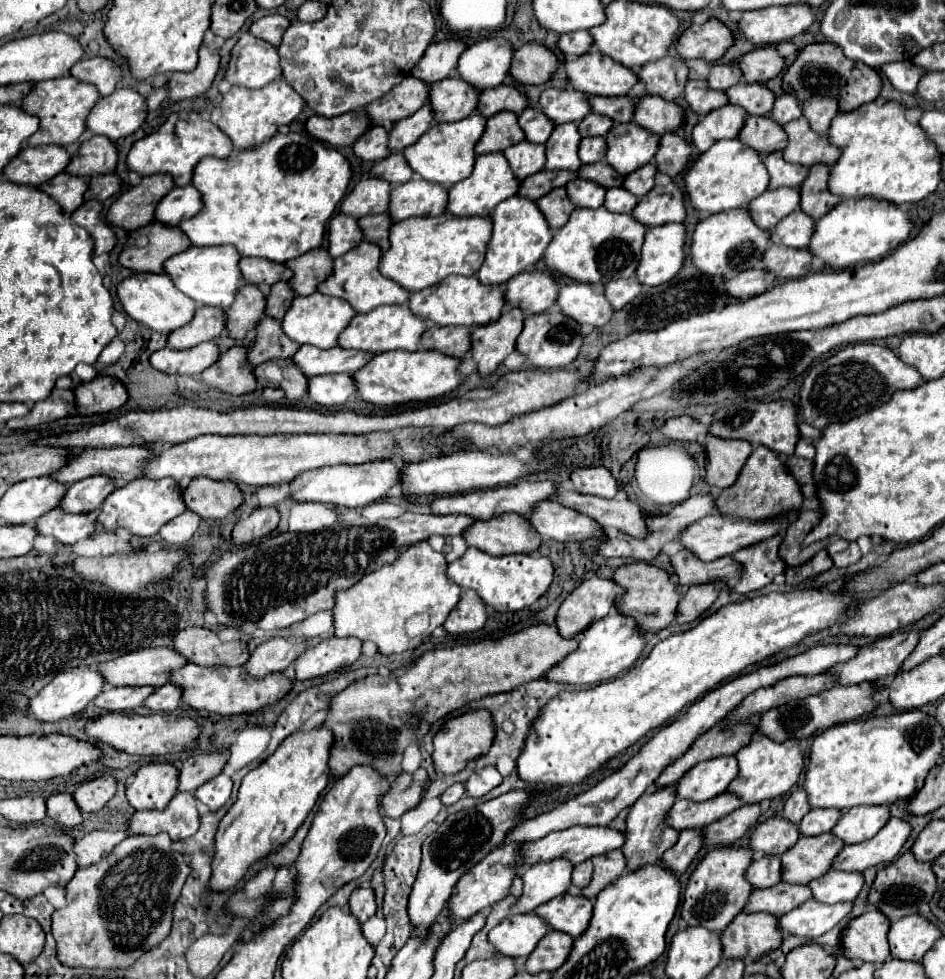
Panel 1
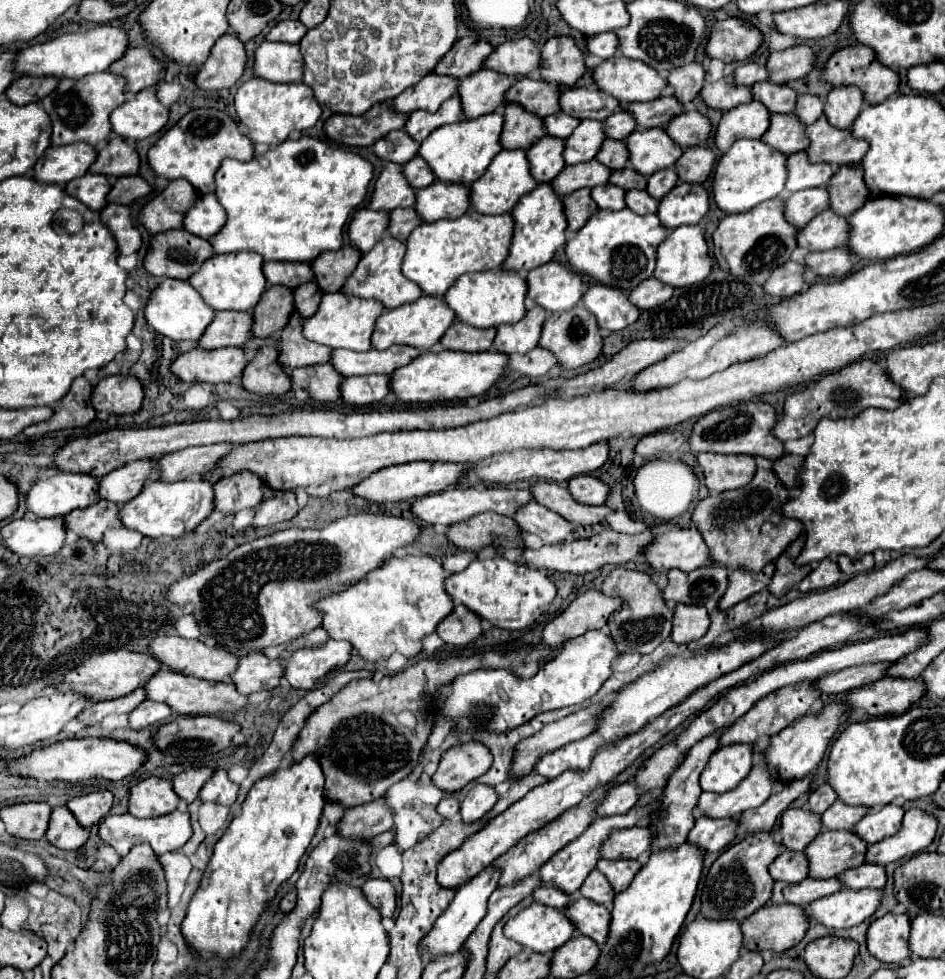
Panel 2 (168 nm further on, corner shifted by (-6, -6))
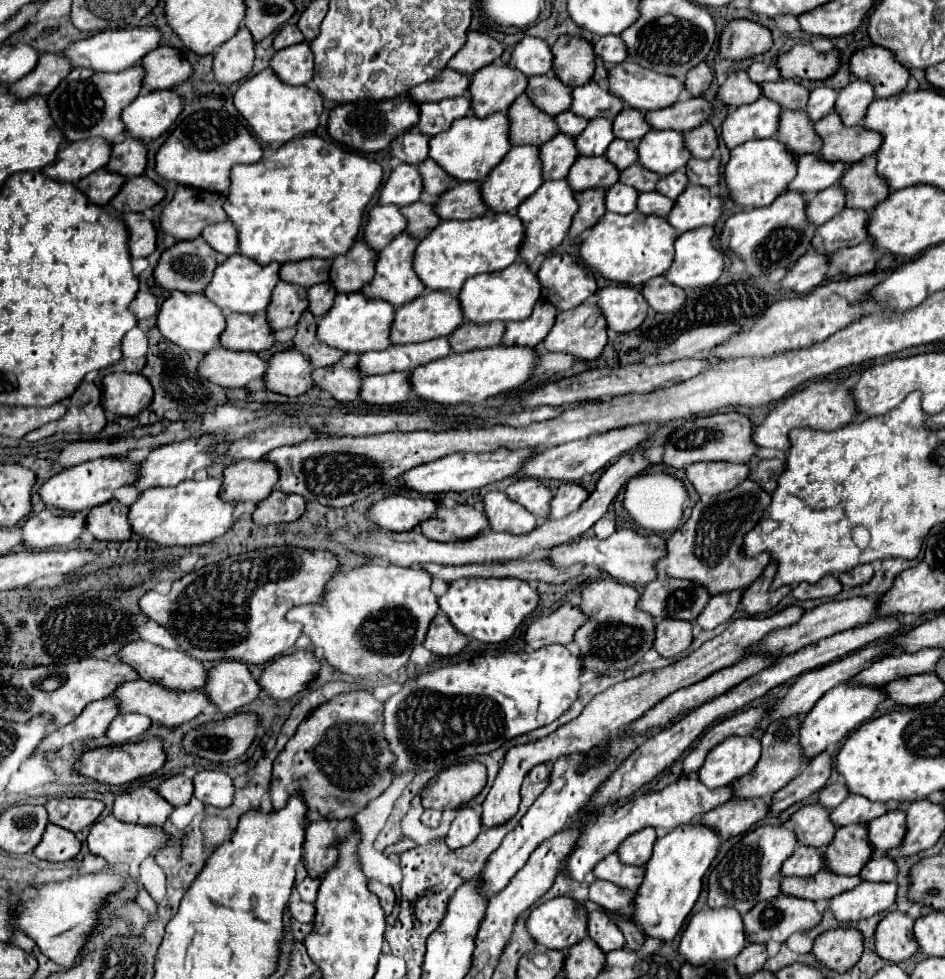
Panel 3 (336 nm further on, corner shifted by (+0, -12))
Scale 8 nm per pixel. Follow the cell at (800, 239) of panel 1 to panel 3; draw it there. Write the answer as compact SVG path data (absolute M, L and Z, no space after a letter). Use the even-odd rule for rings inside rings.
M846 208L826 224L818 226L812 246L816 250L834 254L836 250L856 246L868 240L868 216L870 212L858 208Z

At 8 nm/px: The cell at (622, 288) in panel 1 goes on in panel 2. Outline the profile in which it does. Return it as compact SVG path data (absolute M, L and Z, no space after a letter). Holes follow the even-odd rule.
M650 278L650 280L644 280L642 284L638 284L628 294L628 298L632 304L636 304L636 308L648 310L648 308L664 304L672 296L672 292L674 292L672 286L666 286L666 284L658 282L656 278Z

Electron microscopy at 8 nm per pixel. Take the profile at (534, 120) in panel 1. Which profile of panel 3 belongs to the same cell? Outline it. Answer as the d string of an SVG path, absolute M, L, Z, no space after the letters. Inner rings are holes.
M570 110L558 114L558 116L556 116L556 122L558 122L558 126L560 126L560 132L572 134L572 136L580 134L580 132L588 126L588 118L580 118L578 114L572 114Z

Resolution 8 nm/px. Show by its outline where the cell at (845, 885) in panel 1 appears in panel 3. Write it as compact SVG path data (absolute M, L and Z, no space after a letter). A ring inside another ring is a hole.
M874 854L860 872L862 880L868 880L868 882L892 882L896 880L896 874L898 874L898 866L886 854Z

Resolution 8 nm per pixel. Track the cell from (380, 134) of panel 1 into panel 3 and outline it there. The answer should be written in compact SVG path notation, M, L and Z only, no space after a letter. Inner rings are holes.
M408 130L392 142L390 154L406 164L420 164L428 158L428 142L428 136L420 134L418 130Z

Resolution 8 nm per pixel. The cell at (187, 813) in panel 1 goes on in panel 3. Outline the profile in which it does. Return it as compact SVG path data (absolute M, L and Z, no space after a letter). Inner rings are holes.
M112 814L94 822L87 837L87 846L92 854L106 858L108 862L128 862L130 860L130 876L138 878L138 864L148 856L164 848L168 834L162 828L154 826L136 826L116 820Z

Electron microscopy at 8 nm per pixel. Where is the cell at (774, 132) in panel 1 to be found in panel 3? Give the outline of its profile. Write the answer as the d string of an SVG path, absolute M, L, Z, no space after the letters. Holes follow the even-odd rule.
M784 110L780 116L780 128L776 136L794 154L820 152L822 138L816 134L812 120L802 110Z

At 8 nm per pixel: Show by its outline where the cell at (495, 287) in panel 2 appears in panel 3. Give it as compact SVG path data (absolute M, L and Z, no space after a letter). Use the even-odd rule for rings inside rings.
M516 260L506 270L478 274L476 278L468 278L466 284L462 286L462 292L458 298L462 304L464 318L470 322L484 324L484 322L492 322L492 320L502 320L502 322L524 320L532 314L532 308L534 308L536 300L540 298L540 282L526 262Z

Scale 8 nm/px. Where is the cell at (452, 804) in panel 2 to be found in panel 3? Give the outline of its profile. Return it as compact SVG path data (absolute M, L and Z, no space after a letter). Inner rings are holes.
M424 810L424 814L420 816L420 822L422 822L424 826L428 826L428 828L438 828L440 816L442 816L440 810Z

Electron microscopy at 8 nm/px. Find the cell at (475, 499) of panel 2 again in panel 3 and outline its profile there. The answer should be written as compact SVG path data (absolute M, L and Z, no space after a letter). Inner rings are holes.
M388 496L376 504L370 506L366 512L366 518L374 522L376 526L384 524L396 524L396 526L384 526L386 530L414 530L422 520L428 520L434 516L436 506L432 498L410 498L410 496Z

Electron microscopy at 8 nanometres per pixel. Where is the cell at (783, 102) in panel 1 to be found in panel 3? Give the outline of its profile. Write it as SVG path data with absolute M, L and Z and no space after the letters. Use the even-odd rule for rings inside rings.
M820 86L820 88L812 90L810 100L808 100L808 108L806 108L806 112L812 118L812 122L818 122L828 112L832 112L836 96L838 96L838 92L834 88L828 88L828 86Z

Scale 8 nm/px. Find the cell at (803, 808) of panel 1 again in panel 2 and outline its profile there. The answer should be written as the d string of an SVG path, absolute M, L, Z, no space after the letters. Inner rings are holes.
M828 784L818 786L810 796L808 796L808 810L812 814L822 814L826 808L830 808L836 802L836 794Z

